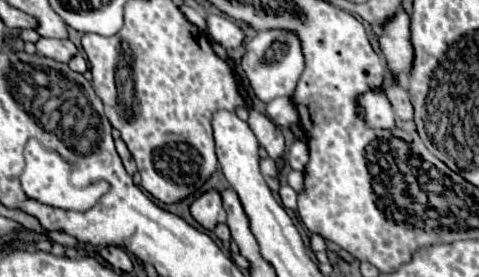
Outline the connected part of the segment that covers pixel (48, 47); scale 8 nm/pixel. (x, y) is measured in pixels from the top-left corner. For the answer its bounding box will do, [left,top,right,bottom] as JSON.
[36,38,78,62]

